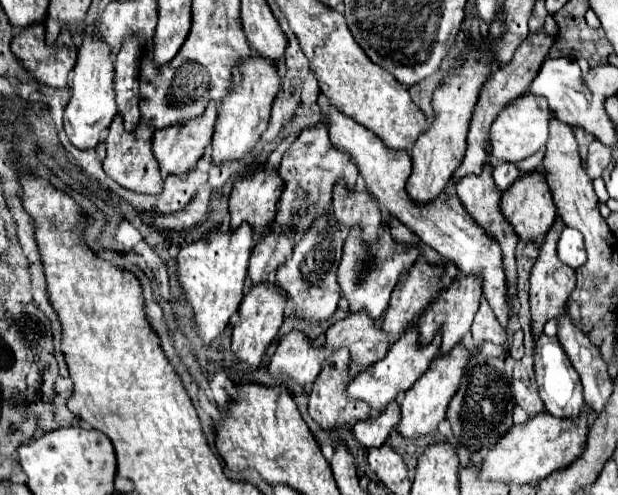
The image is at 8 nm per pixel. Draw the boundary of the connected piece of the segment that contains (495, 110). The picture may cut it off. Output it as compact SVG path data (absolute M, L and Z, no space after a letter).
M529 33L529 37L525 39L525 43L521 43L521 47L515 51L513 59L501 67L501 71L495 71L491 75L491 79L483 85L481 89L481 95L479 95L479 101L475 105L475 111L473 111L473 117L471 117L471 125L469 125L469 137L467 137L467 155L461 163L461 167L453 173L453 179L451 183L455 185L457 181L461 181L465 175L469 173L481 173L485 169L485 165L489 163L487 157L489 157L489 131L491 131L491 125L493 121L499 117L499 113L511 103L515 101L517 97L525 95L529 91L529 85L531 85L531 79L533 75L537 75L537 67L541 67L541 63L545 61L551 45L553 45L553 37L549 37L547 33Z

